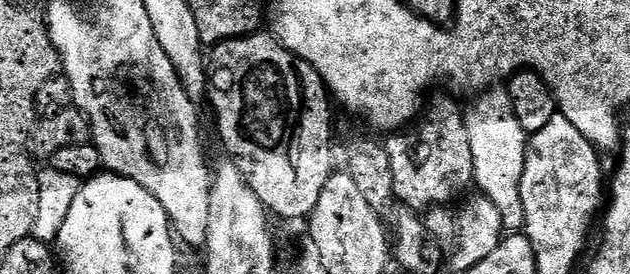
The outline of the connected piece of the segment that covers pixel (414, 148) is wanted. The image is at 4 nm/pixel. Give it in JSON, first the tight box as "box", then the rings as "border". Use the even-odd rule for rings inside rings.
{"box":[385,99,475,213],"border":[[[433,99],[424,106],[413,125],[392,134],[388,138],[391,140],[386,140],[385,143],[391,158],[395,198],[402,206],[418,213],[425,213],[430,207],[454,204],[454,199],[462,191],[470,192],[475,182],[473,149],[469,149],[469,129],[464,108],[462,106],[459,108],[451,99]]]}

